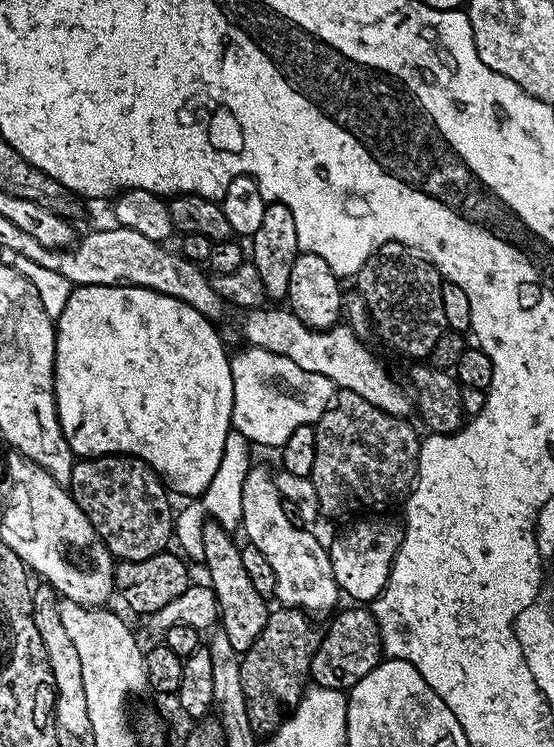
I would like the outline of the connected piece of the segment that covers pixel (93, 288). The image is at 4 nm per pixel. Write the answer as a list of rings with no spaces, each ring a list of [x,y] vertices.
[[[81,284],[71,289],[72,293],[68,296],[68,301],[64,304],[64,309],[60,312],[60,320],[55,321],[56,330],[56,409],[58,410],[58,422],[62,426],[62,434],[66,438],[66,442],[70,446],[73,457],[87,458],[90,456],[137,456],[142,462],[146,462],[157,476],[164,481],[165,485],[173,493],[181,492],[184,498],[199,498],[207,487],[210,486],[211,480],[218,472],[219,463],[222,462],[223,451],[226,445],[226,436],[229,429],[232,428],[232,403],[234,402],[234,382],[232,381],[232,362],[230,352],[224,349],[224,344],[220,341],[220,336],[216,333],[217,325],[213,321],[207,320],[202,314],[198,314],[198,310],[194,310],[194,306],[190,306],[186,302],[182,302],[178,298],[170,298],[166,294],[158,294],[149,288],[133,288],[131,284]]]

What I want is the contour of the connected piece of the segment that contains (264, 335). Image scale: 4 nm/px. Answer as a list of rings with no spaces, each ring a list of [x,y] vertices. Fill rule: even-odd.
[[[284,306],[253,308],[243,316],[244,336],[251,347],[282,354],[282,358],[290,358],[290,362],[302,366],[302,370],[326,374],[326,378],[336,383],[337,389],[359,394],[366,402],[378,406],[378,410],[386,410],[386,414],[407,417],[408,411],[413,411],[414,400],[409,389],[388,373],[387,366],[367,348],[369,345],[365,341],[352,333],[351,328],[311,328]]]

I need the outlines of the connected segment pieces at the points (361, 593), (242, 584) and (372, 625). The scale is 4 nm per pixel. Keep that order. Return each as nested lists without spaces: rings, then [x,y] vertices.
[[[356,518],[349,528],[344,528],[332,544],[327,545],[330,566],[334,570],[336,585],[352,602],[372,602],[384,592],[386,582],[392,573],[392,563],[402,546],[404,524],[399,519]]]
[[[208,522],[202,530],[203,566],[208,567],[207,583],[217,598],[219,608],[219,627],[230,638],[230,646],[234,646],[237,654],[243,654],[254,646],[254,640],[266,626],[266,618],[270,611],[269,601],[250,582],[246,575],[246,566],[242,566],[241,545],[232,541],[233,533],[215,522]]]
[[[368,606],[348,607],[352,608],[346,609],[345,612],[337,611],[331,617],[332,625],[329,626],[328,632],[326,628],[321,635],[318,650],[314,650],[308,675],[311,683],[317,688],[329,688],[347,693],[348,689],[362,682],[362,678],[366,678],[370,670],[380,665],[384,647],[375,614]]]

